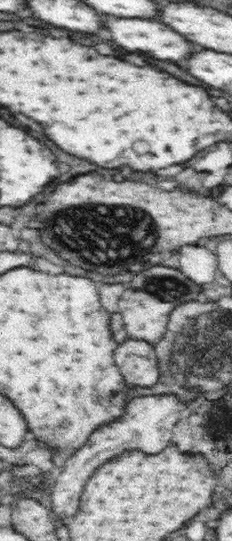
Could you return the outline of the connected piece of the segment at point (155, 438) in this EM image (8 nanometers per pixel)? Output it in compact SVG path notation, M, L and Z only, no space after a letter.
M175 392L132 398L128 407L126 407L124 417L118 421L118 424L96 431L88 439L84 449L65 459L65 469L56 479L51 493L53 505L51 511L54 517L60 519L78 511L84 485L90 481L94 471L100 469L104 463L112 461L112 459L123 455L126 451L129 451L129 453L134 451L150 456L158 455L166 450L171 445L172 431L176 425L180 424L184 411L189 411L188 403Z

